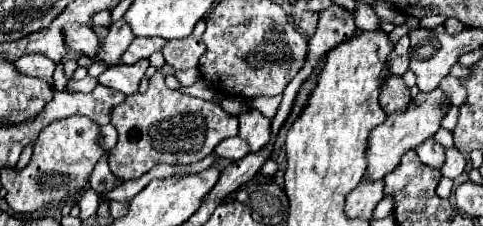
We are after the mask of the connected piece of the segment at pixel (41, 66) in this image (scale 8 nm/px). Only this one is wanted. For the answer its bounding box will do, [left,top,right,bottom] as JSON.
[16,54,56,80]

